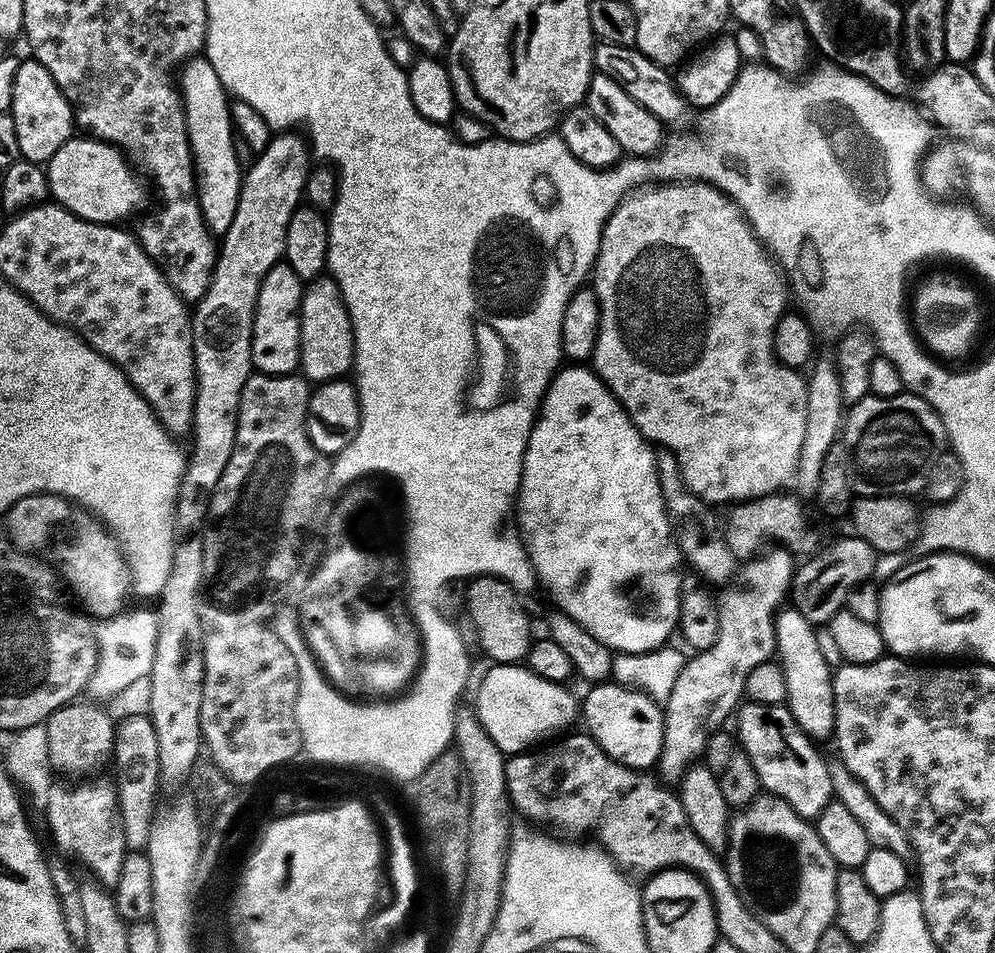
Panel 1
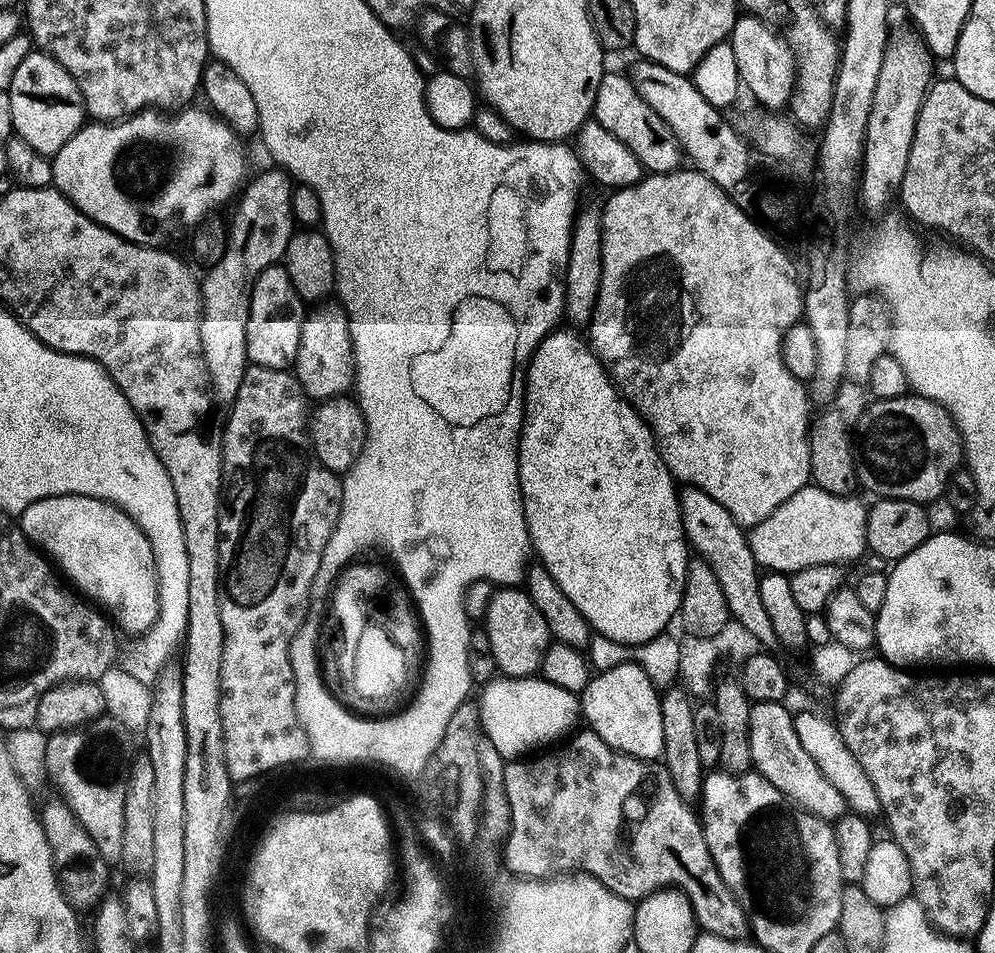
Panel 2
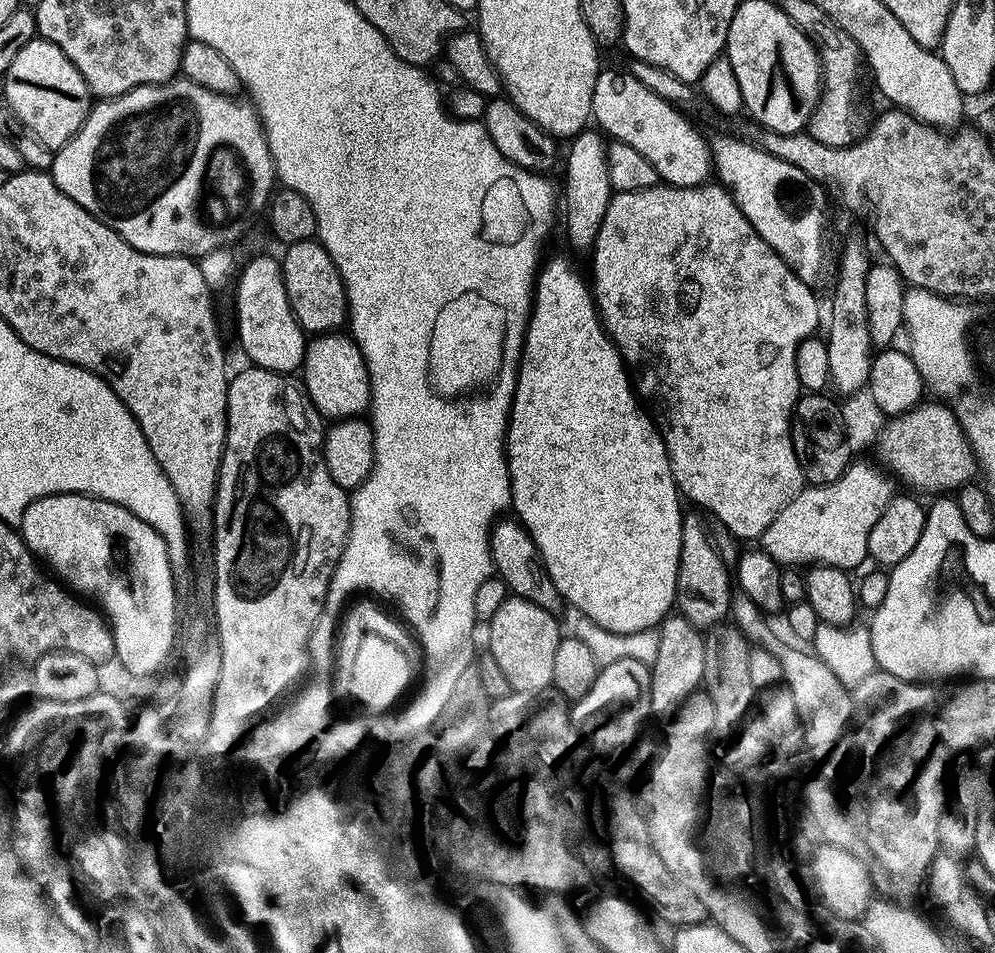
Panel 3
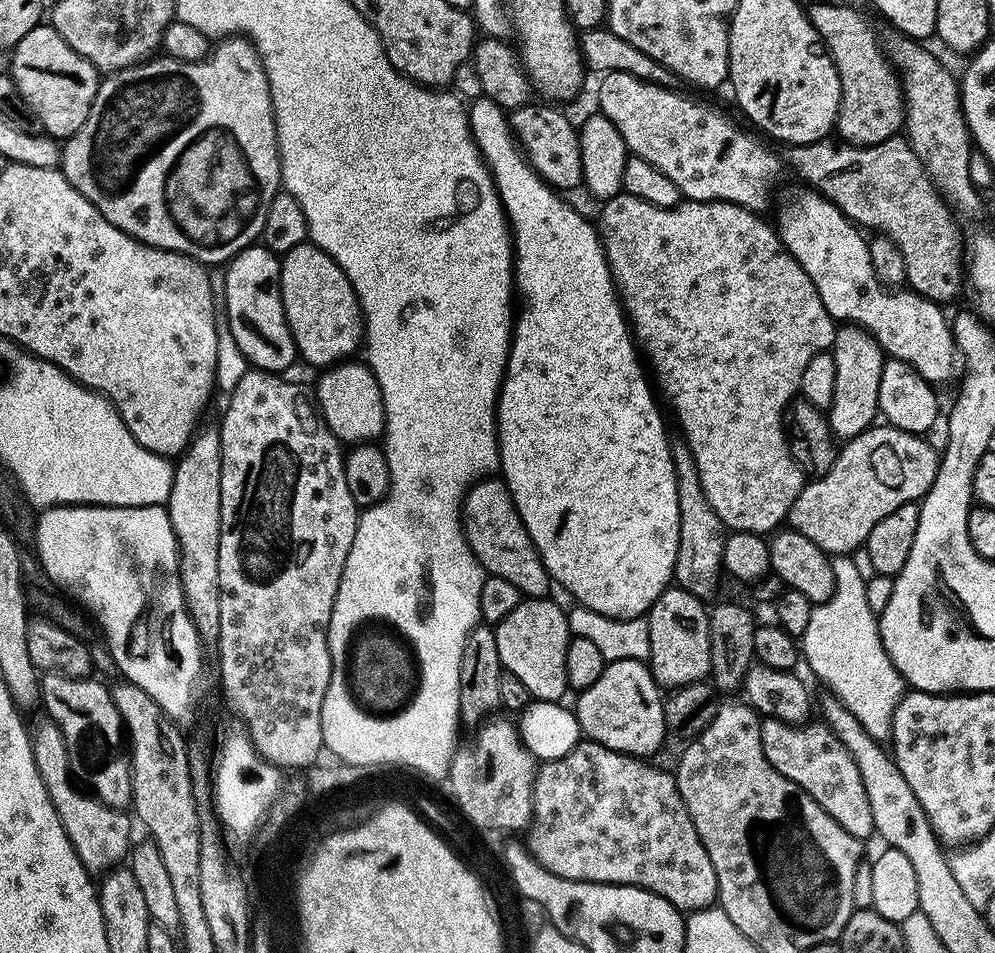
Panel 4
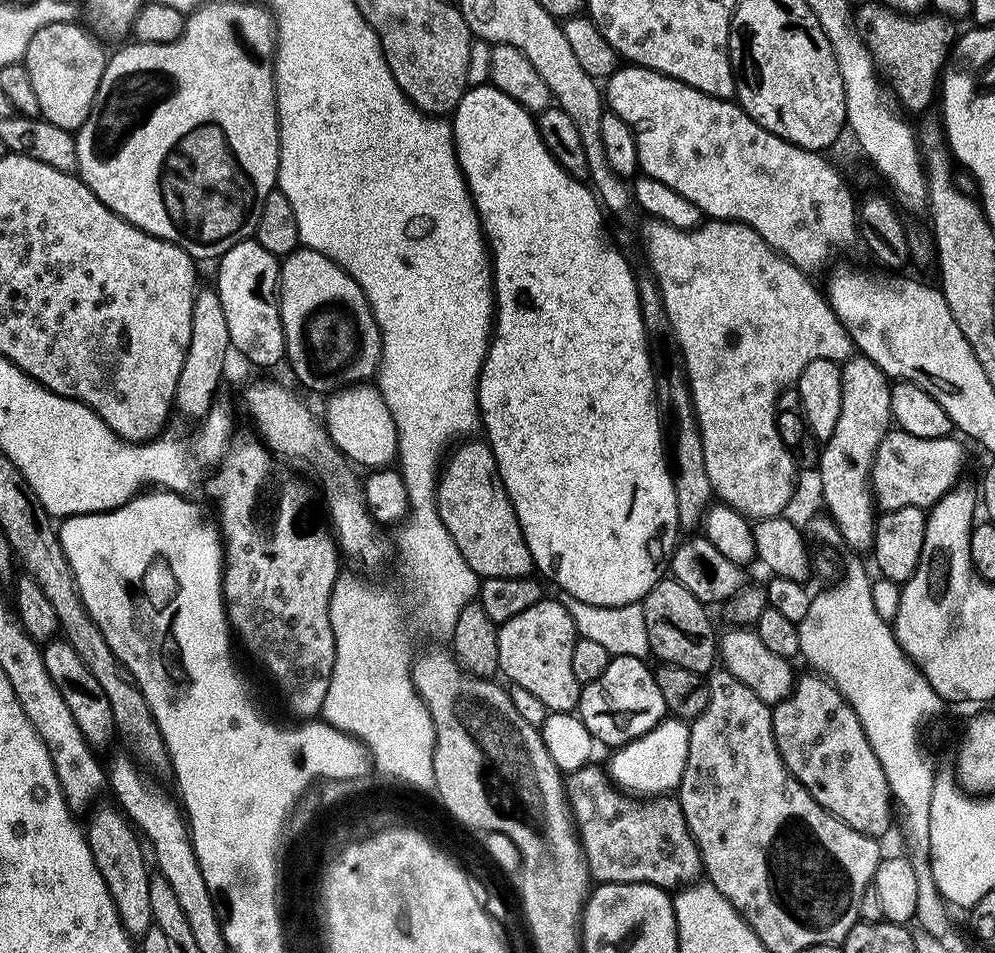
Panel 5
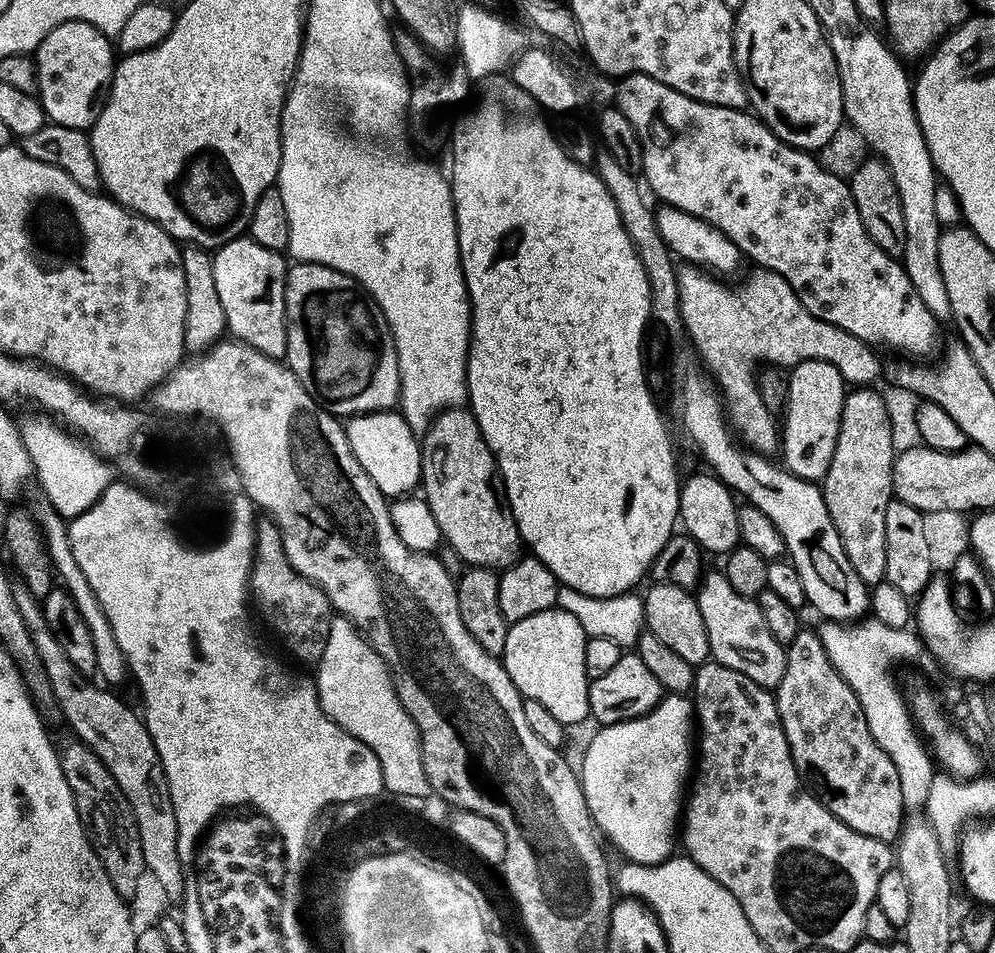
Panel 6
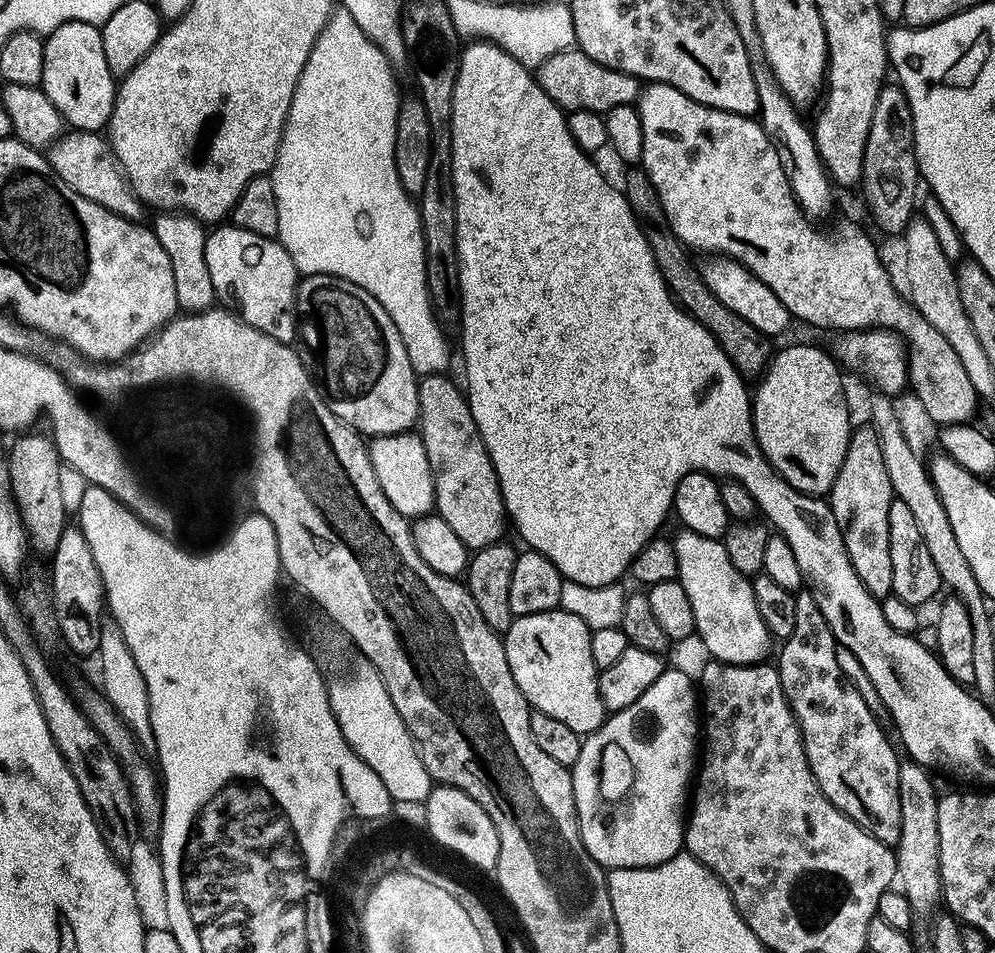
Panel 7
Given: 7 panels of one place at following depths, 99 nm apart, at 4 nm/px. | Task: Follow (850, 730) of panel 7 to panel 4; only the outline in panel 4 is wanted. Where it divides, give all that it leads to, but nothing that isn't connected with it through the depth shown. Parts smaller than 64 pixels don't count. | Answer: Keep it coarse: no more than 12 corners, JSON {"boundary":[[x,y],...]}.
{"boundary":[[761,719],[766,762],[846,834],[876,827],[858,762],[827,724]]}

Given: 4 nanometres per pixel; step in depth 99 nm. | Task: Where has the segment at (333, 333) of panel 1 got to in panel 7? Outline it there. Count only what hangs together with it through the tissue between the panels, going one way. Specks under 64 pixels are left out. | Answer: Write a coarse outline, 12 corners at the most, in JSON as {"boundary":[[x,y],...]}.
{"boundary":[[411,431],[367,445],[382,494],[406,518],[434,504],[426,446]]}

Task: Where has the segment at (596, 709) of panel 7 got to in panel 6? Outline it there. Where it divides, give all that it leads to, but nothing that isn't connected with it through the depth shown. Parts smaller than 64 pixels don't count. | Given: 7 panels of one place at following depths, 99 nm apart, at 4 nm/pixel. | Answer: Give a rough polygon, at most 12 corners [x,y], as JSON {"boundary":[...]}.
{"boundary":[[557,606],[508,625],[502,663],[565,726],[590,716],[587,641]]}

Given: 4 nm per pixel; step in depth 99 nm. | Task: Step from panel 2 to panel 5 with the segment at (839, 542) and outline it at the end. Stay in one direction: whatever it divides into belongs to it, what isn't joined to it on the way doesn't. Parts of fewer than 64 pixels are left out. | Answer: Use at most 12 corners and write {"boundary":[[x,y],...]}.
{"boundary":[[888,431],[872,463],[877,509],[928,510],[956,487],[952,434]]}

